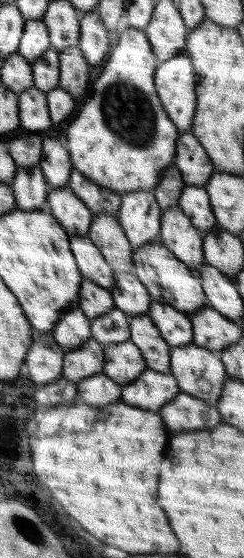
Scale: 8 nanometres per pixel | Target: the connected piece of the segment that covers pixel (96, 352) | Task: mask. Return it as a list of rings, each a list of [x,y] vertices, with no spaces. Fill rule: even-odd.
[[[90,338],[80,348],[64,354],[62,376],[78,383],[88,376],[103,373],[104,348],[99,342]]]

